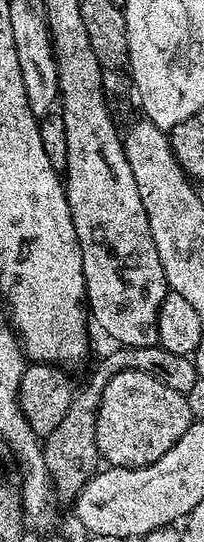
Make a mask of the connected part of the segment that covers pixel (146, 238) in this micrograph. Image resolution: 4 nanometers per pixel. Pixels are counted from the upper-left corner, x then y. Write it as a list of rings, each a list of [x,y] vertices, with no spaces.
[[[62,94],[59,101],[67,139],[63,179],[74,231],[82,252],[82,274],[85,276],[89,314],[94,325],[96,322],[119,346],[157,346],[157,312],[169,287],[133,170],[125,156],[122,135],[113,122],[112,109],[103,110],[107,104],[107,98],[99,98],[99,102],[95,102],[95,98],[75,98],[75,102],[71,102],[71,94]]]

